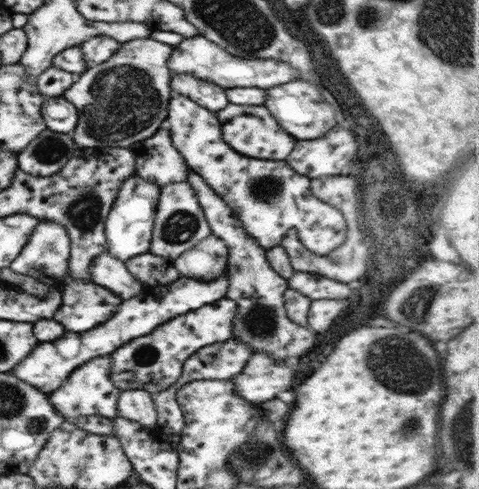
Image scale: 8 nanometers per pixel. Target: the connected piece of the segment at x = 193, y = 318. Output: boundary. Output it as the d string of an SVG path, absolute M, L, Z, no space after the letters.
M226 296L215 304L203 306L189 314L181 314L171 322L157 326L151 334L133 338L111 355L109 378L121 390L145 390L152 396L171 386L183 372L182 364L199 348L232 338L232 320L236 315L236 302Z

